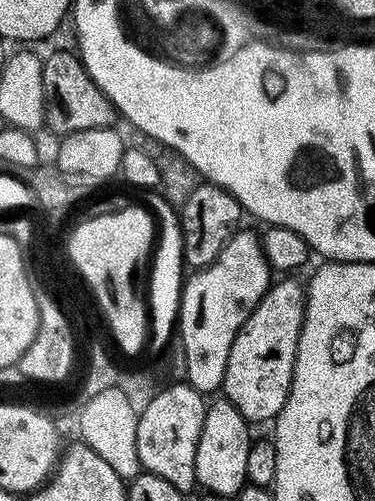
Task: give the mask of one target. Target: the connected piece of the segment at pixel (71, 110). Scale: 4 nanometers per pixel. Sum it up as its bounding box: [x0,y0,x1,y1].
[42,50,118,136]

